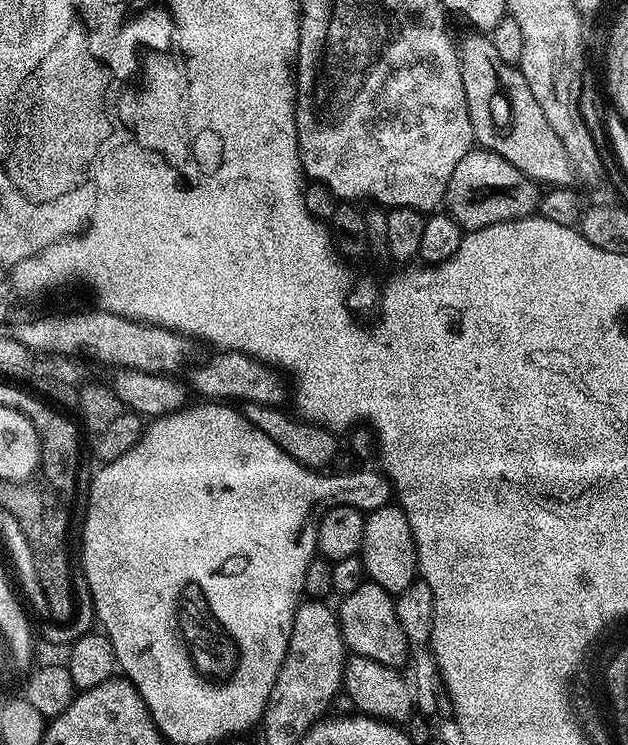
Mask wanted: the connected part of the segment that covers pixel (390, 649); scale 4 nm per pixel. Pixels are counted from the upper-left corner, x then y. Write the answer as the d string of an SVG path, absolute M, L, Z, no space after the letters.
M366 582L362 586L358 586L358 590L354 590L354 594L343 597L339 603L340 633L344 639L345 649L351 655L370 658L374 662L397 670L403 669L403 664L405 667L409 663L407 638L398 624L393 593L386 591L380 585Z

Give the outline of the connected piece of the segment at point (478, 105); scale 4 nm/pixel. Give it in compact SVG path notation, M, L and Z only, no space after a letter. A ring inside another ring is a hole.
M468 30L464 37L459 37L458 51L460 69L462 70L462 86L466 90L466 106L470 110L472 135L481 149L498 154L510 162L510 166L518 166L522 174L544 186L564 186L573 179L574 169L568 162L566 150L562 150L562 142L546 122L546 114L542 114L542 106L530 92L526 78L515 64L507 64L498 56L491 35L481 34L476 30Z

